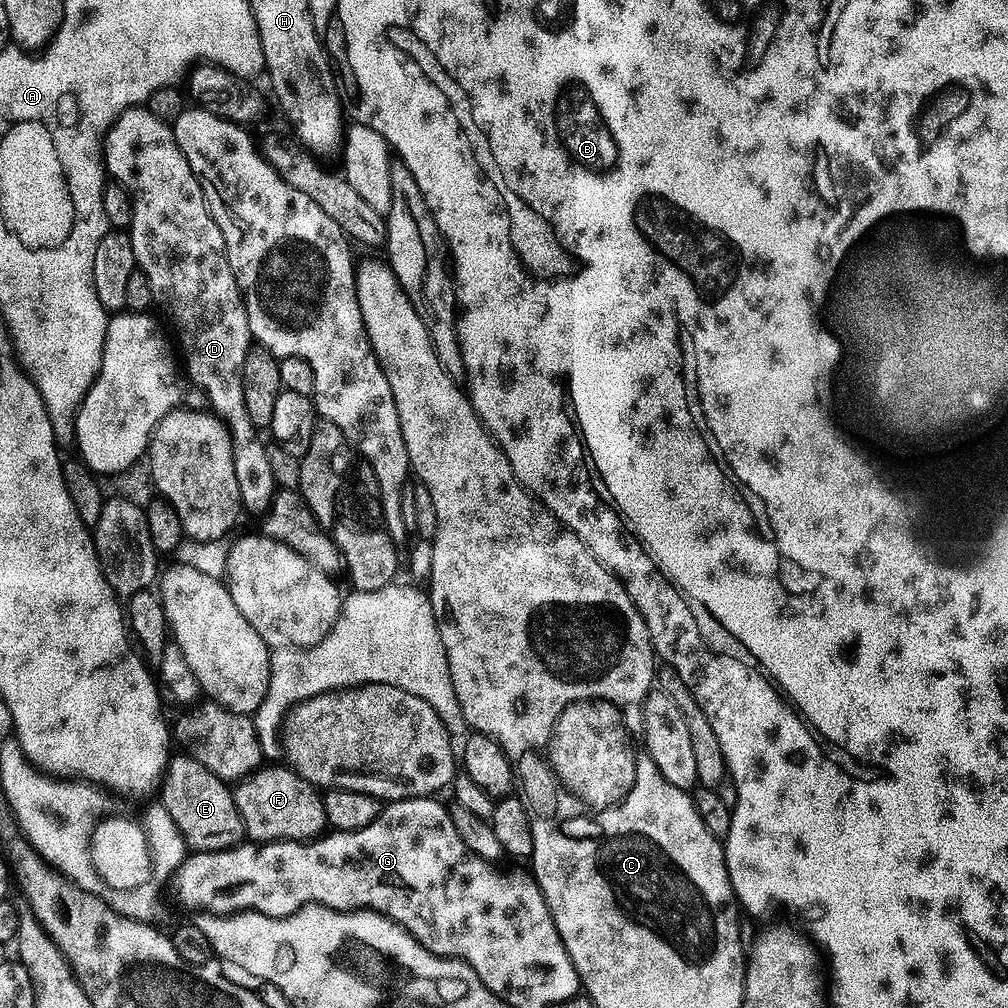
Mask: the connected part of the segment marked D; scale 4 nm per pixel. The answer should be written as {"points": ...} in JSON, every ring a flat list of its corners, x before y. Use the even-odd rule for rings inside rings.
{"points":[[146,106,127,108,108,127,102,137,102,164,107,175,120,184,132,200,130,235,135,267,150,286,153,305,157,309,160,307,161,314,176,331,174,344,183,371,185,368,189,378,204,391,205,398,212,403,211,411,224,422,228,435,232,437,232,458,234,474,238,478,240,503,247,511,249,508,252,512,262,514,271,503,274,483,266,458,265,441,260,441,261,433,250,422,246,414,246,402,242,398,244,363,254,341,248,325,244,296,234,278,234,270,230,270,222,230,218,230,218,222,214,222,210,214,202,186,194,170,190,170,190,162,186,162,182,150,178,150,170,125,154,118]]}

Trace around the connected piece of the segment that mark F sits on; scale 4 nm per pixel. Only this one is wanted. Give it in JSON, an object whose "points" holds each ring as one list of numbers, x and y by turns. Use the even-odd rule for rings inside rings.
{"points":[[261,766,235,785,232,798,244,823,244,835,252,842,309,841,325,831,324,802,316,785,306,782,291,767]]}

